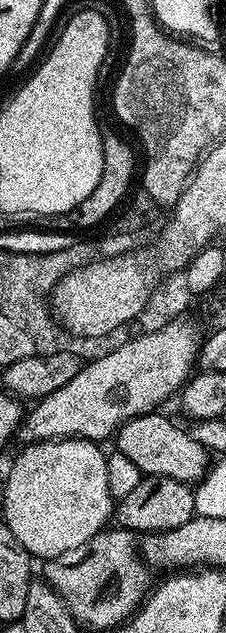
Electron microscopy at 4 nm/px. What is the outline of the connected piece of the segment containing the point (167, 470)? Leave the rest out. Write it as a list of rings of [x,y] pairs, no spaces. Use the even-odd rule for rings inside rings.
[[[160,411],[143,413],[134,419],[130,419],[125,425],[121,425],[114,434],[115,448],[122,455],[126,455],[126,459],[130,459],[130,463],[134,463],[134,467],[138,467],[141,474],[150,477],[169,477],[170,479],[178,479],[179,481],[189,483],[199,482],[200,478],[210,468],[210,454],[208,450],[202,447],[202,443],[194,440],[187,428],[179,429],[170,418],[163,417],[162,414],[163,412]]]

